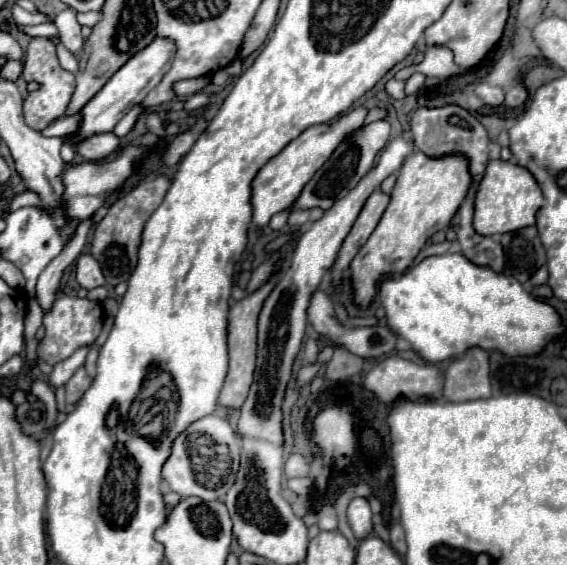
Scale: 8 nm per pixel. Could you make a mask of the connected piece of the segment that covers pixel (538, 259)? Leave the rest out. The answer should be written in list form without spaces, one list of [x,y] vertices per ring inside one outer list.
[[[536,226],[504,234],[502,246],[506,252],[506,266],[510,274],[522,284],[526,284],[530,276],[546,262],[546,252],[538,238]]]

